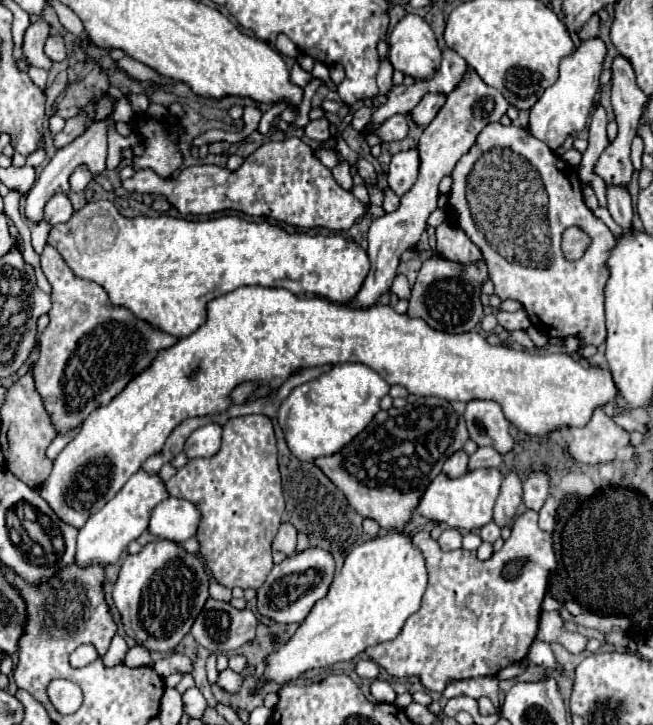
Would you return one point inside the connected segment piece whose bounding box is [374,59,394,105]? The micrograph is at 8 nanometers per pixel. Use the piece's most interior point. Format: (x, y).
(384, 77)

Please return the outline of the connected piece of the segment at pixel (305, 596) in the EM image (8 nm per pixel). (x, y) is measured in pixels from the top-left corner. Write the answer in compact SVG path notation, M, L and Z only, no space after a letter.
M308 547L300 553L286 557L282 563L274 565L268 579L258 589L258 613L262 617L274 619L276 623L302 623L308 617L314 603L328 593L328 587L334 581L334 573L336 563L332 553L328 553L326 549Z

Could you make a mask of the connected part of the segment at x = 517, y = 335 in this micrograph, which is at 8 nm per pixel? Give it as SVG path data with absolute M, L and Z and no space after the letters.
M512 331L512 333L510 333L510 337L508 337L508 339L504 339L502 343L504 343L504 345L520 343L520 345L524 345L526 349L536 349L536 347L534 347L534 343L530 341L530 337L528 337L524 331Z

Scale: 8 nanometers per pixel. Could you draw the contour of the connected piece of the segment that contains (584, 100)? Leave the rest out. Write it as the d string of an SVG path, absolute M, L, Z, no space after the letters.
M586 39L582 45L566 59L560 61L560 77L558 81L544 91L544 95L536 101L530 109L528 129L530 135L544 141L552 151L564 143L566 137L576 135L580 129L586 127L590 111L594 107L594 95L600 87L600 73L602 61L606 55L606 45L600 39Z

